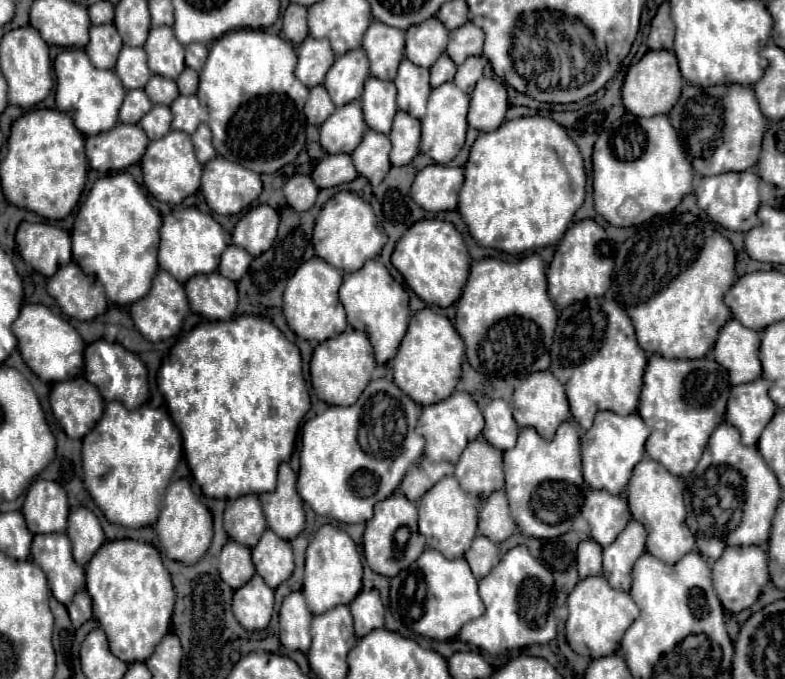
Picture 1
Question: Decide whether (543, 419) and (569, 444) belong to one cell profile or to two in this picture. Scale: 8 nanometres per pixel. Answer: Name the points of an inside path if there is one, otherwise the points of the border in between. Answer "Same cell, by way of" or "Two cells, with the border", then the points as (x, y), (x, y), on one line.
Two cells, with the border (520, 428), (536, 429), (541, 437), (550, 440), (565, 421), (571, 421)

